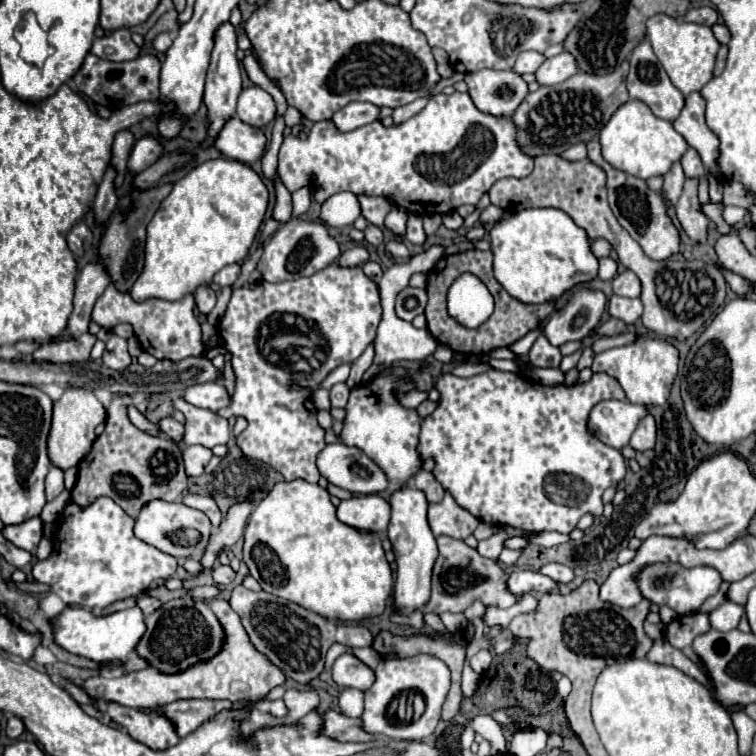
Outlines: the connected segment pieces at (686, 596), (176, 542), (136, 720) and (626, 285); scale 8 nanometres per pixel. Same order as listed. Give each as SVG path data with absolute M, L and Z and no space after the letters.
M654 563L654 565L642 567L636 581L644 599L656 605L668 605L678 615L690 615L704 603L704 599L718 593L722 585L722 575L714 567L704 567L704 565L686 569L686 567L680 567L678 563Z
M150 501L144 505L136 519L134 533L138 539L146 541L148 545L154 545L156 549L174 555L174 557L192 557L196 551L200 553L208 545L210 537L210 519L196 509L186 507L184 503L166 503L166 501Z
M118 703L106 705L106 715L124 727L132 739L138 743L144 743L152 749L168 749L178 743L178 735L174 731L174 725L160 713L140 713L138 709L120 707Z
M622 271L614 277L612 281L614 293L622 297L640 297L640 279L636 277L634 271Z

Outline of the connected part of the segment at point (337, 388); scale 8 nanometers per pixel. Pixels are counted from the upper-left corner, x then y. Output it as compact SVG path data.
M346 383L334 385L330 389L330 403L332 403L332 407L346 407L348 395L350 395L350 389L346 387Z

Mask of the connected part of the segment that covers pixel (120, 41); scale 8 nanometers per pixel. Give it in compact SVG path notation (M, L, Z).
M118 29L102 39L94 39L90 53L106 61L130 61L140 55L140 47L132 41L128 29Z

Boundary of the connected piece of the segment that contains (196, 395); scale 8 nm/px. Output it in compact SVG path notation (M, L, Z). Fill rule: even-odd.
M222 383L192 385L184 391L182 397L192 405L202 407L202 409L210 409L210 411L218 411L218 409L230 405L230 395Z

